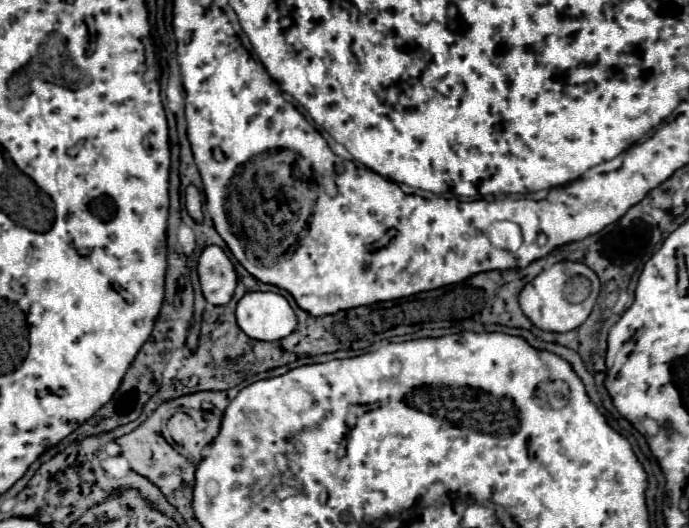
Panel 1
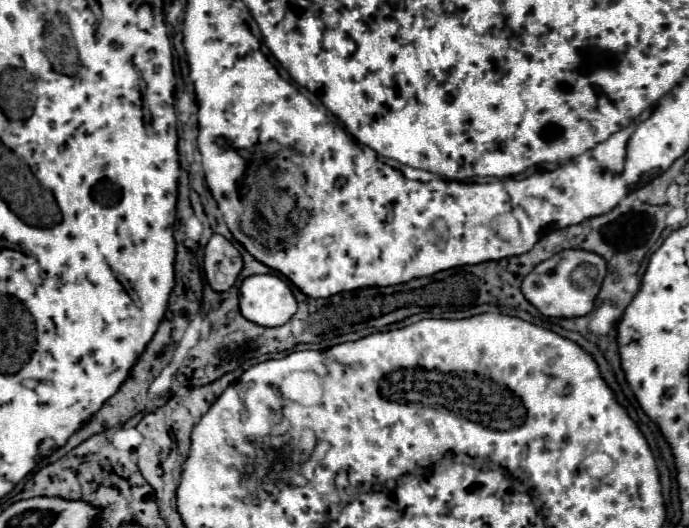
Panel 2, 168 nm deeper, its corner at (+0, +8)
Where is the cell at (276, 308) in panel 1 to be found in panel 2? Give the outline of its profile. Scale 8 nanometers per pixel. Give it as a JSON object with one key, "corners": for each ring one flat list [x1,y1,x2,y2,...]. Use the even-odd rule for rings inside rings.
{"corners":[[252,275,240,285,240,311,260,327,280,327,296,313,296,299,280,277]]}

